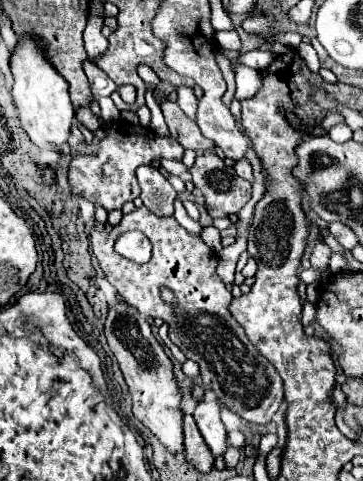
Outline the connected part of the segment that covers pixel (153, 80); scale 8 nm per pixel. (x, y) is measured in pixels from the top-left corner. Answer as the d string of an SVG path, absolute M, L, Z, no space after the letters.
M139 64L139 66L137 66L137 74L141 76L141 80L145 82L147 88L151 88L151 90L157 88L157 84L159 84L159 76L153 72L151 66L147 66L147 64Z

